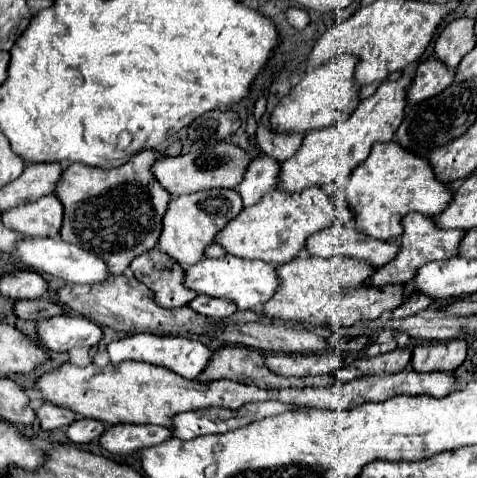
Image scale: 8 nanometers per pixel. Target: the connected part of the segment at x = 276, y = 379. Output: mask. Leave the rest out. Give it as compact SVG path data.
M222 346L218 348L208 366L200 372L200 382L214 382L214 380L234 380L242 384L254 384L260 388L304 388L304 386L318 386L318 378L284 378L270 374L264 368L264 358L258 350L242 348L242 346Z

